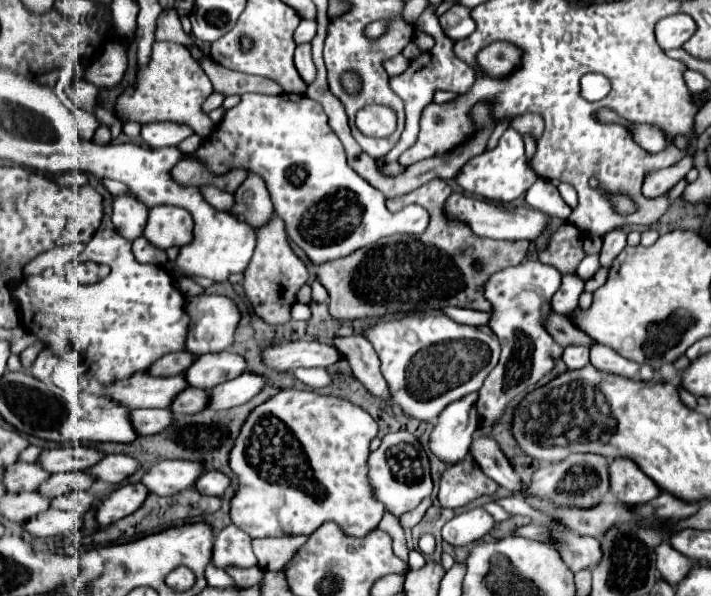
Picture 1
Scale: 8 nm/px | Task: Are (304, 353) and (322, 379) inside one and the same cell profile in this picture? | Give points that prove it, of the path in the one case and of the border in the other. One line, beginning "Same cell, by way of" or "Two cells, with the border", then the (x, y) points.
Two cells, with the border (292, 372), (293, 369), (301, 367), (322, 367), (323, 369), (328, 369)

